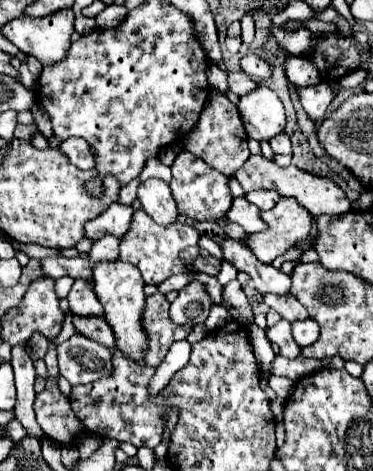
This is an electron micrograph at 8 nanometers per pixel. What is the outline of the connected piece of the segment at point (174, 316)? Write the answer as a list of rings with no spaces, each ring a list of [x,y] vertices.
[[[193,280],[179,290],[179,296],[171,302],[169,316],[175,324],[203,324],[209,314],[211,300],[203,290],[203,284]]]

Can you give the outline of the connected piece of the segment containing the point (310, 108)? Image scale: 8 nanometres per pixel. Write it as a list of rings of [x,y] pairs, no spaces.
[[[287,80],[287,84],[289,84],[289,88],[293,88],[297,92],[299,100],[301,100],[301,106],[311,120],[317,122],[317,120],[325,118],[327,106],[333,100],[331,88],[325,82],[321,82],[321,86],[309,86],[309,88],[299,88],[299,86],[291,84],[289,80]]]

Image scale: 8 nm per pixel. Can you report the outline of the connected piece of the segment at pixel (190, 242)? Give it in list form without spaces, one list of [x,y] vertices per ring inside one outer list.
[[[135,210],[133,212],[133,218],[131,218],[131,226],[129,226],[129,232],[121,238],[121,260],[123,262],[131,262],[139,268],[145,284],[159,284],[163,280],[167,280],[169,276],[175,276],[175,274],[187,274],[189,270],[197,270],[197,272],[205,272],[209,276],[217,276],[219,274],[219,266],[221,262],[213,256],[209,258],[199,258],[203,260],[203,266],[199,260],[195,260],[193,264],[185,264],[181,258],[179,258],[179,252],[187,246],[195,246],[199,242],[199,232],[193,228],[193,226],[187,226],[187,224],[179,224],[179,222],[173,222],[169,226],[163,226],[163,224],[157,224],[155,220],[151,220],[145,210]]]

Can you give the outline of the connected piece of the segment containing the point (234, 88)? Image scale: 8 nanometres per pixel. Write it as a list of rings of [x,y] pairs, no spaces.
[[[229,72],[229,90],[243,96],[243,94],[249,94],[251,90],[255,90],[259,84],[247,76],[245,72]]]

